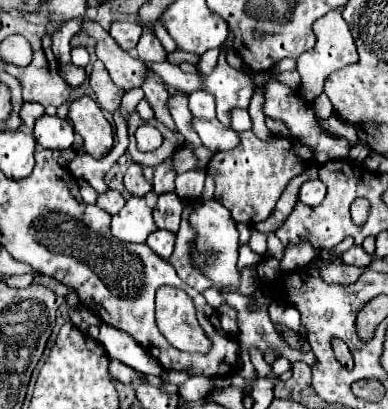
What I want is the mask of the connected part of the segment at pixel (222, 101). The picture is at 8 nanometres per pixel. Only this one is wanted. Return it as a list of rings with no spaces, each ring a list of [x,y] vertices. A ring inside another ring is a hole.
[[[229,32],[227,42],[221,48],[219,62],[215,70],[207,76],[205,80],[205,90],[215,96],[217,100],[217,120],[225,126],[231,126],[231,110],[233,108],[247,108],[251,94],[253,94],[253,84],[251,76],[245,72],[237,72],[227,64],[227,52],[233,50],[233,34]]]

